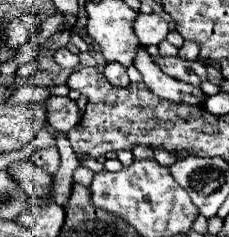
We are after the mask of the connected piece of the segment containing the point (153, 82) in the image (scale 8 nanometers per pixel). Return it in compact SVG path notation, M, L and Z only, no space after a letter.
M138 48L134 66L144 78L144 84L162 100L170 100L174 104L190 104L200 106L206 102L206 94L200 88L194 88L190 84L182 84L170 76L166 76L150 58L150 54L144 48Z

